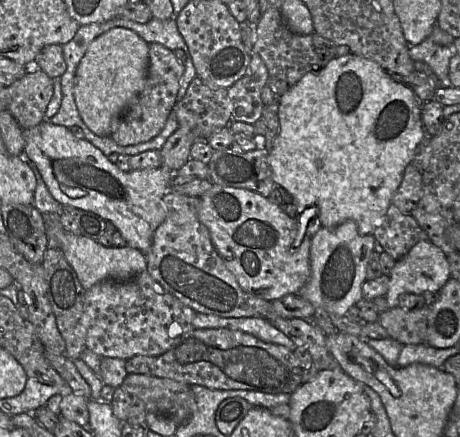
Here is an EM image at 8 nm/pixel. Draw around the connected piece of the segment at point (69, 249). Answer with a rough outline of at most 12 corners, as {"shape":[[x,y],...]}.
{"shape":[[71,232],[60,250],[85,290],[147,270],[146,254]]}

